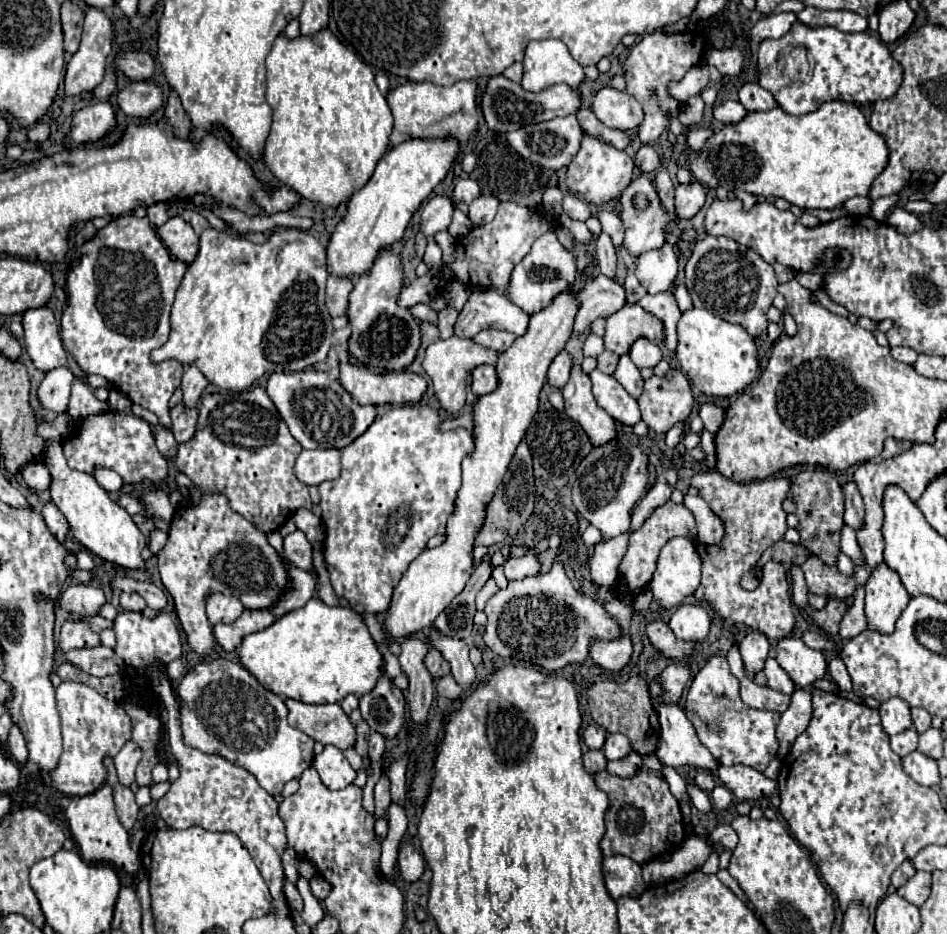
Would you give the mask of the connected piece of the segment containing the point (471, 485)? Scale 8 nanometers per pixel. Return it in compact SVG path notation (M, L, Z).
M574 287L570 291L556 295L556 299L552 299L552 303L544 311L532 313L528 331L498 357L496 373L500 383L496 391L482 395L472 403L474 451L462 459L462 487L456 495L456 507L446 525L446 539L442 545L434 549L424 549L410 563L400 585L394 589L388 617L384 621L390 637L408 637L422 631L424 627L430 627L434 619L468 583L474 569L474 539L484 527L486 507L492 501L492 495L496 493L498 485L502 483L512 455L524 439L534 413L538 411L538 393L546 383L546 371L552 359L564 349L566 341L570 339L578 309L580 301L576 297Z

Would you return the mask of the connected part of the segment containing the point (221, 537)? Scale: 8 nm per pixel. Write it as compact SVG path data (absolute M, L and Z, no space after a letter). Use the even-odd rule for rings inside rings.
M202 493L198 505L186 505L176 511L168 543L158 551L158 569L164 587L174 597L178 619L188 635L190 647L208 655L216 641L212 637L212 627L206 617L206 599L210 593L240 593L240 601L246 609L272 609L280 595L288 589L288 567L284 565L278 551L268 543L266 533L258 531L248 519L232 511L224 493Z

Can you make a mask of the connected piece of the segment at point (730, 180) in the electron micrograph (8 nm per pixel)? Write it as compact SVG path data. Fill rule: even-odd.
M828 101L816 111L804 115L790 115L780 107L748 113L740 123L726 125L710 137L704 151L690 161L690 171L696 181L710 189L722 185L728 191L744 189L754 195L782 197L800 209L836 209L850 197L868 195L874 179L886 169L886 165L886 139L868 125L862 109L854 103Z

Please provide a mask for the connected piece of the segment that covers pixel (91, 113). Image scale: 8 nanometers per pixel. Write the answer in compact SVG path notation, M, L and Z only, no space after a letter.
M108 101L90 103L88 107L84 107L78 113L74 113L72 125L70 125L70 137L78 145L88 143L88 141L98 141L114 125L116 125L114 109L112 109L112 105Z

